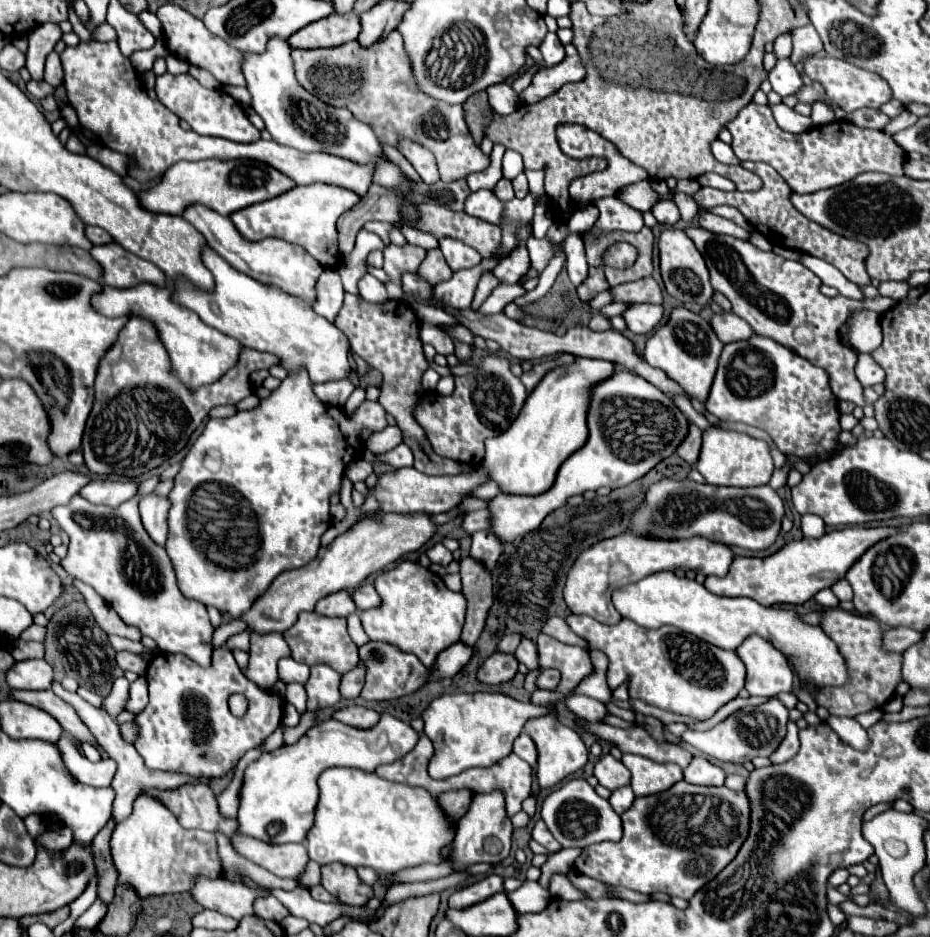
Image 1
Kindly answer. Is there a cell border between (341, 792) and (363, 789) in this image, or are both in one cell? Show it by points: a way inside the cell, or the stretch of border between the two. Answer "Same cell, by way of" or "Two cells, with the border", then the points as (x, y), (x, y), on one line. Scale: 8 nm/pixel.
Same cell, by way of (352, 791)

